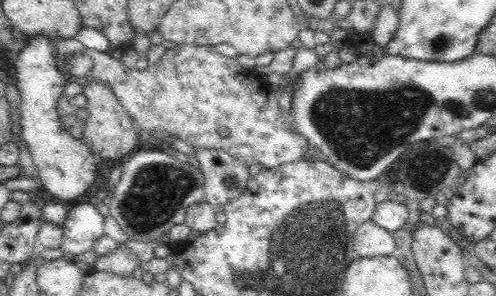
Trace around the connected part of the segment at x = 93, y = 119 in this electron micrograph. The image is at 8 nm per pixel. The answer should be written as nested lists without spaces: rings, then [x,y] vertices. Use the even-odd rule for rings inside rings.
[[[88,80],[81,91],[87,97],[86,109],[89,116],[84,122],[83,136],[81,139],[104,161],[114,161],[119,164],[130,153],[138,149],[138,134],[133,119],[126,113],[124,106],[112,92],[112,88],[100,80]]]

